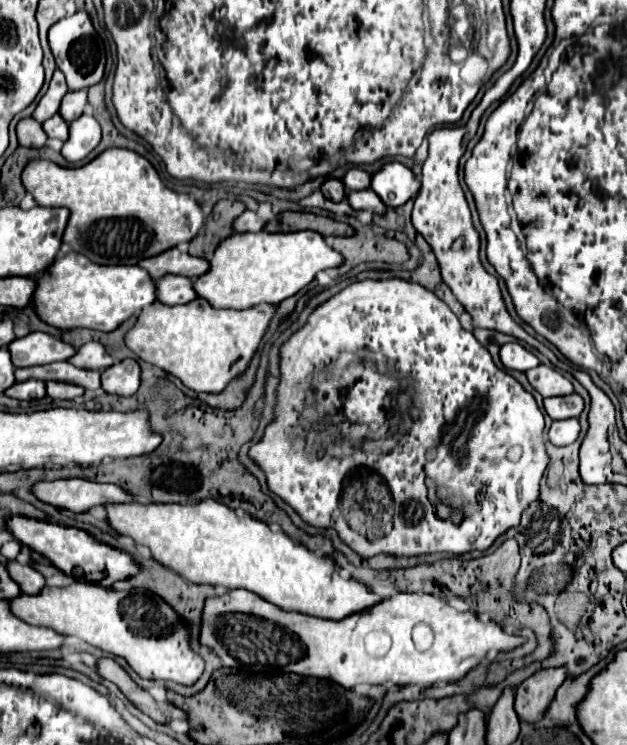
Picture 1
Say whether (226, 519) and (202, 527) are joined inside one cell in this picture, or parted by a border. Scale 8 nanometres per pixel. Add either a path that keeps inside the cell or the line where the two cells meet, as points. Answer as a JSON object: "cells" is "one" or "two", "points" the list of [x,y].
{"cells":"one","points":[[214,530]]}

